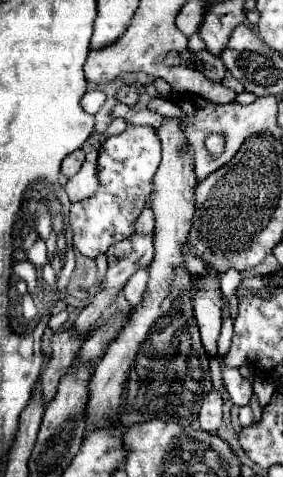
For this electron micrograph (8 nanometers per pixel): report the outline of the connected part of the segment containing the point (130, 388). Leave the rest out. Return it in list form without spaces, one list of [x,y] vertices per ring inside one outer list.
[[[166,117],[156,133],[162,141],[162,161],[154,175],[154,193],[150,201],[150,209],[156,215],[156,257],[148,267],[148,287],[144,299],[134,307],[130,325],[118,333],[118,341],[106,349],[106,355],[96,365],[86,409],[88,425],[106,426],[110,419],[120,419],[124,427],[152,419],[192,425],[198,419],[206,393],[212,389],[210,361],[194,321],[192,279],[182,253],[184,245],[188,245],[194,215],[194,189],[198,185],[194,175],[194,153],[182,127],[178,127],[178,119]]]

